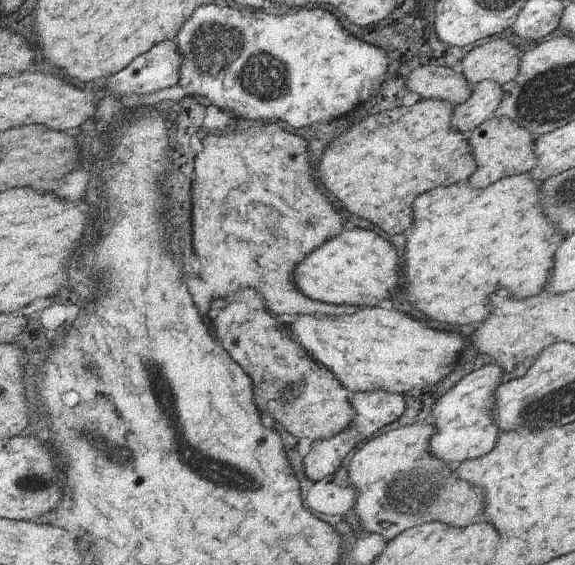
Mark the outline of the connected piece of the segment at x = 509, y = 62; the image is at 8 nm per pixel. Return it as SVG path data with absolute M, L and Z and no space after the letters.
M492 38L490 42L469 51L459 68L474 85L492 79L502 86L518 76L524 53L525 49L507 39Z

